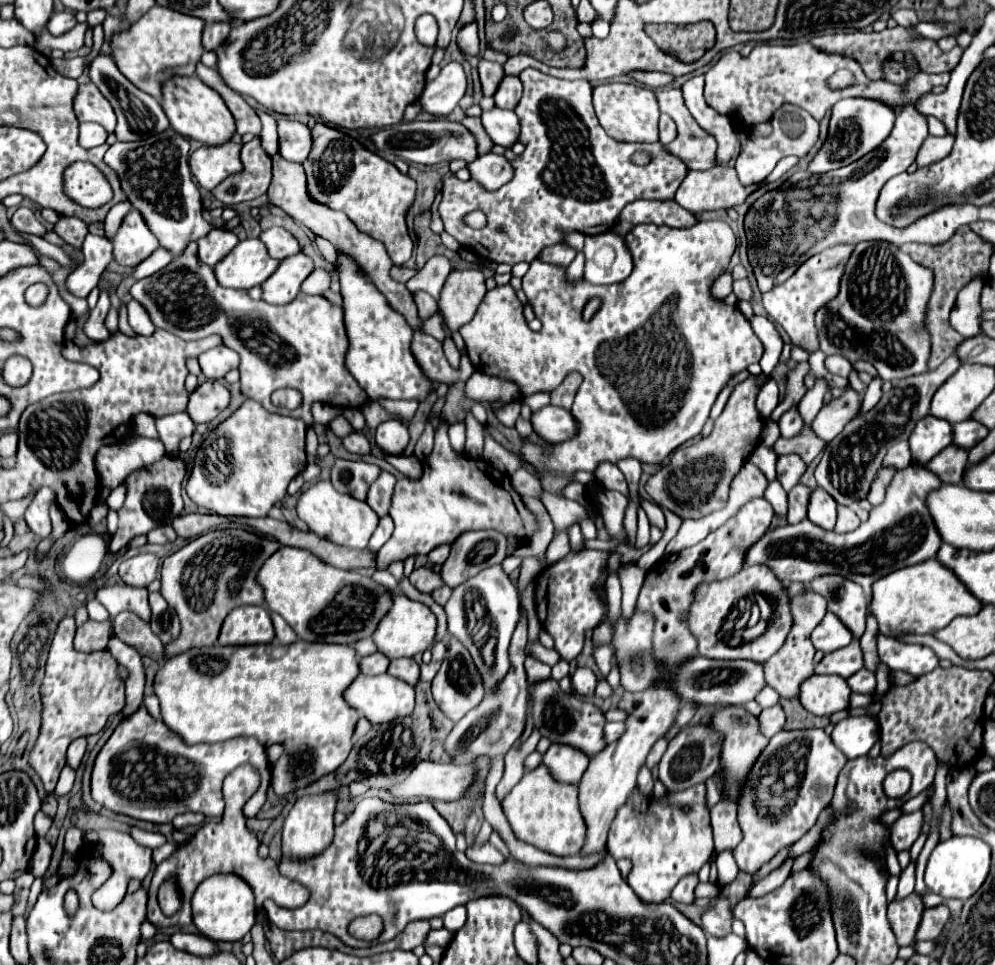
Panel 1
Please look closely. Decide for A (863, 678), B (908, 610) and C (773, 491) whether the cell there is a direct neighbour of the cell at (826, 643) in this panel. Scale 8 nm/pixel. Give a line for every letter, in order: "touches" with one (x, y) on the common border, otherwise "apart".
A: apart
B: apart
C: apart

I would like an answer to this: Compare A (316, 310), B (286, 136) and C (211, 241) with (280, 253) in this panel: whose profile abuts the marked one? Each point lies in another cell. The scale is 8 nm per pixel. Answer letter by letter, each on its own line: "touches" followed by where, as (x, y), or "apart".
A: apart
B: apart
C: apart

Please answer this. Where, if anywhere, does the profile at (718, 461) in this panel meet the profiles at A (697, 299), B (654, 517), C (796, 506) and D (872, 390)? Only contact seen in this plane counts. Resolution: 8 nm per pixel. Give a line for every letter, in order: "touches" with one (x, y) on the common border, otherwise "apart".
A: touches (669, 455)
B: touches (656, 504)
C: apart
D: apart

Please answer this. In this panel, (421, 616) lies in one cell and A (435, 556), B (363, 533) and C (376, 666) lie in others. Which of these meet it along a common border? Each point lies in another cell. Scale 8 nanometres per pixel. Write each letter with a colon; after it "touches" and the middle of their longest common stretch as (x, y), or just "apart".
A: apart
B: apart
C: touches (384, 654)

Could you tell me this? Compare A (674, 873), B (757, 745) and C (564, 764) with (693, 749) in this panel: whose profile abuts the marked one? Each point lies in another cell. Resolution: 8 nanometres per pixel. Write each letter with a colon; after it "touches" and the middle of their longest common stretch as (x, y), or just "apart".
A: touches (686, 788)
B: touches (719, 757)
C: apart

